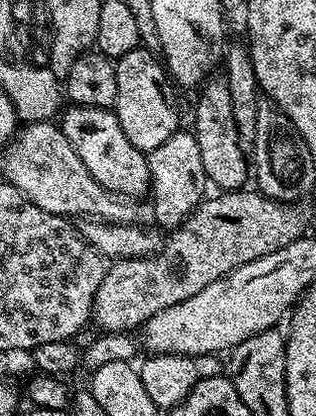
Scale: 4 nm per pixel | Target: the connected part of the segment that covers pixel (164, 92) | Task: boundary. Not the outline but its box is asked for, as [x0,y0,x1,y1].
[114,48,181,152]

